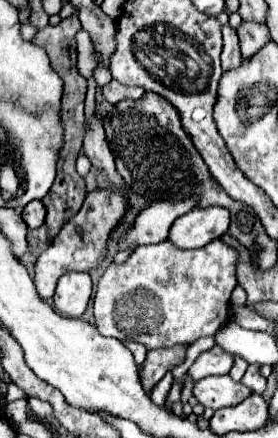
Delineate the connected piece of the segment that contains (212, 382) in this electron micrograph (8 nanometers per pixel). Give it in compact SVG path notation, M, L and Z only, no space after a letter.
M221 375L197 381L193 387L193 395L203 407L211 407L215 411L221 407L239 405L251 395L251 389L247 389L243 383L233 381L229 375Z

